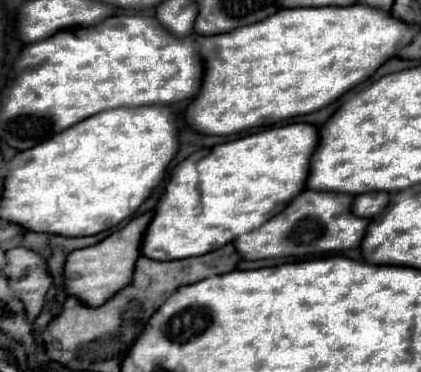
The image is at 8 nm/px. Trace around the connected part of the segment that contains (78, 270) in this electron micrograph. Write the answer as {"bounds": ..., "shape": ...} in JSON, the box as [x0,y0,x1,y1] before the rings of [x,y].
{"bounds":[63,212,151,306],"shape":[[[151,212],[141,214],[133,218],[127,226],[121,230],[109,234],[105,240],[101,240],[95,246],[75,250],[67,256],[65,268],[63,268],[63,286],[69,296],[75,296],[85,306],[101,306],[115,294],[115,290],[121,290],[121,286],[127,286],[133,276],[133,266],[139,258],[139,244],[143,238],[143,232],[151,220]]]}

